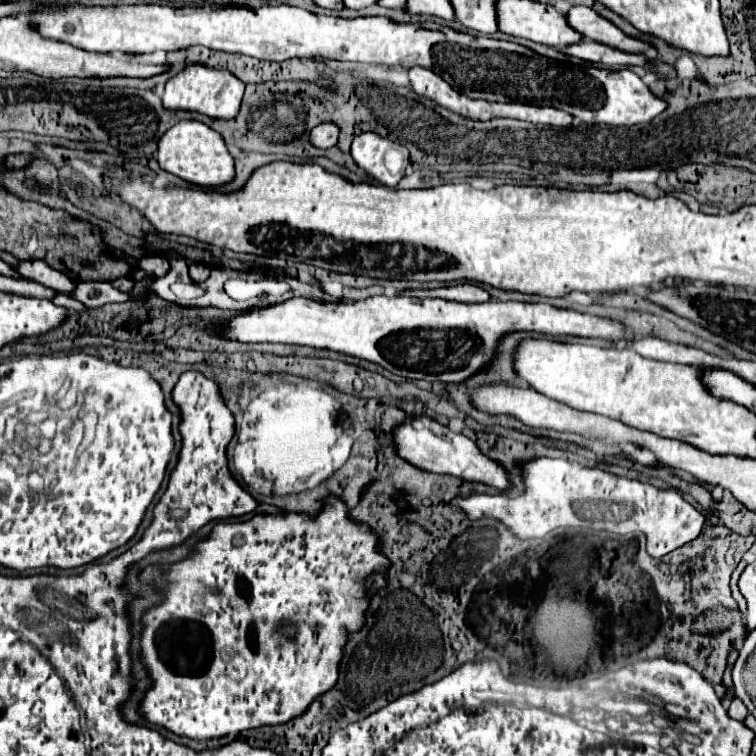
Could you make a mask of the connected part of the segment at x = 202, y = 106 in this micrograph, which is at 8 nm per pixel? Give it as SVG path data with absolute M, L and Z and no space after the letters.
M189 65L187 69L183 69L167 81L163 103L169 111L197 111L211 119L233 119L239 113L243 91L245 85L229 71L209 69L205 65Z

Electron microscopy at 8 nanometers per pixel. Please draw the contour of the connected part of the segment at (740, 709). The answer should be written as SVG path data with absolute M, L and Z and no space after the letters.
M733 699L731 701L731 705L729 705L729 717L731 719L737 719L737 721L743 721L745 717L747 717L747 707L743 705L743 701L741 699Z

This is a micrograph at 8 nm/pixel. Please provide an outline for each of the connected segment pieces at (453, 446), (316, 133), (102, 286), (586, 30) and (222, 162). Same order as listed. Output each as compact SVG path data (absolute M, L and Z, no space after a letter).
M427 415L407 417L399 427L391 431L391 435L393 435L397 455L417 469L423 469L429 473L447 473L465 481L485 483L485 485L497 487L499 491L511 487L503 467L491 461L489 457L485 457L469 437L465 437L463 433L453 433L449 427L437 423Z
M321 123L309 133L309 141L317 149L329 149L329 147L337 145L337 137L339 137L339 131L331 123Z
M79 281L69 293L69 297L81 301L85 307L101 307L113 301L127 301L129 295L115 289L113 283L99 283L99 281Z
M571 7L567 11L567 21L569 25L581 33L585 39L609 45L613 49L619 49L623 53L645 53L651 49L649 43L643 43L639 39L627 37L621 29L617 29L611 21L603 19L601 15L597 15L593 9L589 7Z
M181 121L161 137L159 165L161 169L199 187L221 187L235 179L235 163L223 137L201 121Z

